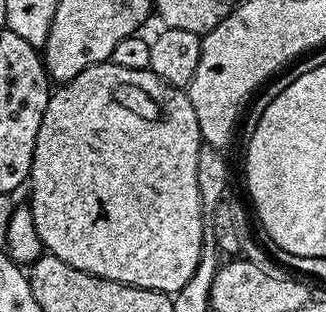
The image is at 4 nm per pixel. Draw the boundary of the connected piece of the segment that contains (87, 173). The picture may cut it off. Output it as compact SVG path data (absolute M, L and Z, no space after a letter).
M112 63L103 65L92 65L87 67L87 71L83 71L79 75L75 75L75 79L64 82L60 87L54 88L49 94L49 102L47 103L47 111L43 111L43 123L39 123L39 135L35 139L35 151L33 152L33 162L31 163L31 171L27 182L27 189L30 189L28 208L33 210L33 218L35 219L35 231L39 235L42 246L52 256L63 259L63 263L67 263L71 267L75 267L84 273L90 273L92 277L102 277L108 281L117 281L121 285L133 285L136 289L153 289L157 293L168 293L170 295L177 293L183 283L187 283L187 279L191 279L191 275L195 271L195 267L201 258L201 243L207 236L207 221L203 216L201 200L199 199L199 175L197 174L197 164L199 163L199 151L203 147L201 132L199 131L199 119L195 115L195 107L191 107L191 99L188 92L184 89L177 89L174 85L164 85L161 80L148 69L143 71L127 71L127 67L119 67Z

